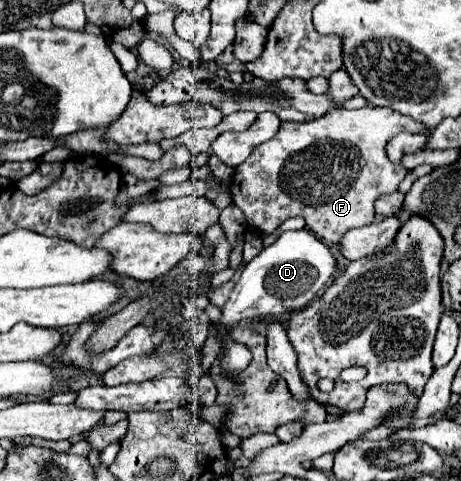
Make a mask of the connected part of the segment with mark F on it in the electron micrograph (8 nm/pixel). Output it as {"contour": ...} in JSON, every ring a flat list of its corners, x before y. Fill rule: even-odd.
{"contour":[[362,107,356,111,348,109,332,109,324,117,308,121,308,123,282,123,280,131,258,145,252,155,236,167,230,195,232,203,240,207,248,219,248,225,270,235,274,233,286,219,302,217,306,227,324,239,324,243,334,245,342,241,346,231,362,225,370,225,374,221,374,201,382,195,390,195,398,189,398,183,388,181,388,163,386,163,386,145,398,133,430,133,422,123,400,115,390,107]]}

